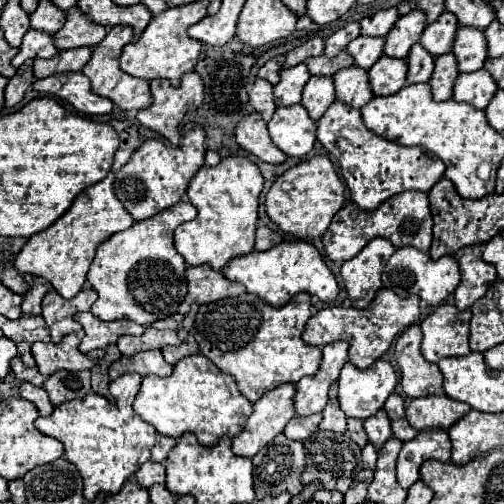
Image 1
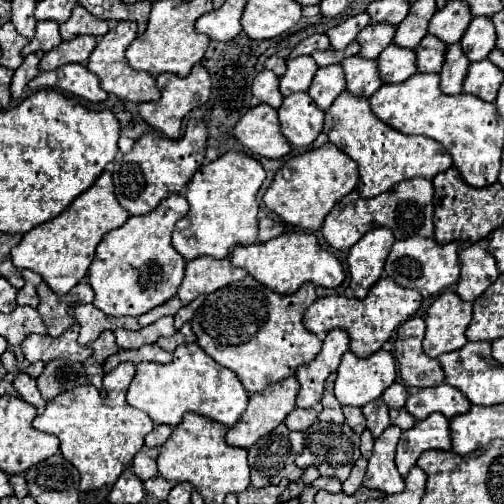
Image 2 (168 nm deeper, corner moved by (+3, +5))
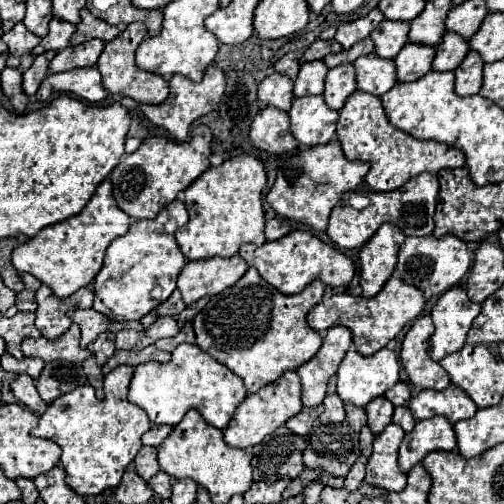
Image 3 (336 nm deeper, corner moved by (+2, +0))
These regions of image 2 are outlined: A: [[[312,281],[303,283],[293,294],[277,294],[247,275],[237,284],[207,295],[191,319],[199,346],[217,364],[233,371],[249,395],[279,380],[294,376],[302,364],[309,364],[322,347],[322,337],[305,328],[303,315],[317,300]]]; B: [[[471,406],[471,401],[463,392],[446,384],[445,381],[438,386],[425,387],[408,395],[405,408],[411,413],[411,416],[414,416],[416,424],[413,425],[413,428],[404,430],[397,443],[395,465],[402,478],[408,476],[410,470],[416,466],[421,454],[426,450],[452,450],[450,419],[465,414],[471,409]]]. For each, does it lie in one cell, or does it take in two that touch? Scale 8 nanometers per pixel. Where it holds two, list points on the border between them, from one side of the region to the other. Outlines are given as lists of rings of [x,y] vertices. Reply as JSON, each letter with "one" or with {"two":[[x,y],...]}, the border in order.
{"A":"one","B":{"two":[[449,419],[439,412],[434,412],[416,421]]}}

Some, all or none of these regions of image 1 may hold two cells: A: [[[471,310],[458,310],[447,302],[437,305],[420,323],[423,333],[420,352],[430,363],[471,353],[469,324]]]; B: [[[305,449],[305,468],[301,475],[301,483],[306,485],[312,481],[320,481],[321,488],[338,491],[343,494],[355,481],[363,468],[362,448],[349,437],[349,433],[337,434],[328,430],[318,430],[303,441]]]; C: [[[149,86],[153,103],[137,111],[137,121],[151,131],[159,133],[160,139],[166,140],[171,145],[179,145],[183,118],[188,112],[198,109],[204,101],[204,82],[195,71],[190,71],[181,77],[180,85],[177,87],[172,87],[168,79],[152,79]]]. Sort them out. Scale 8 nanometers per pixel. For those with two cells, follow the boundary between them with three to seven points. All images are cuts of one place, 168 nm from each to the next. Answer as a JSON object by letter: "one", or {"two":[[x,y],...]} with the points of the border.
{"A":"one","B":"one","C":"one"}

